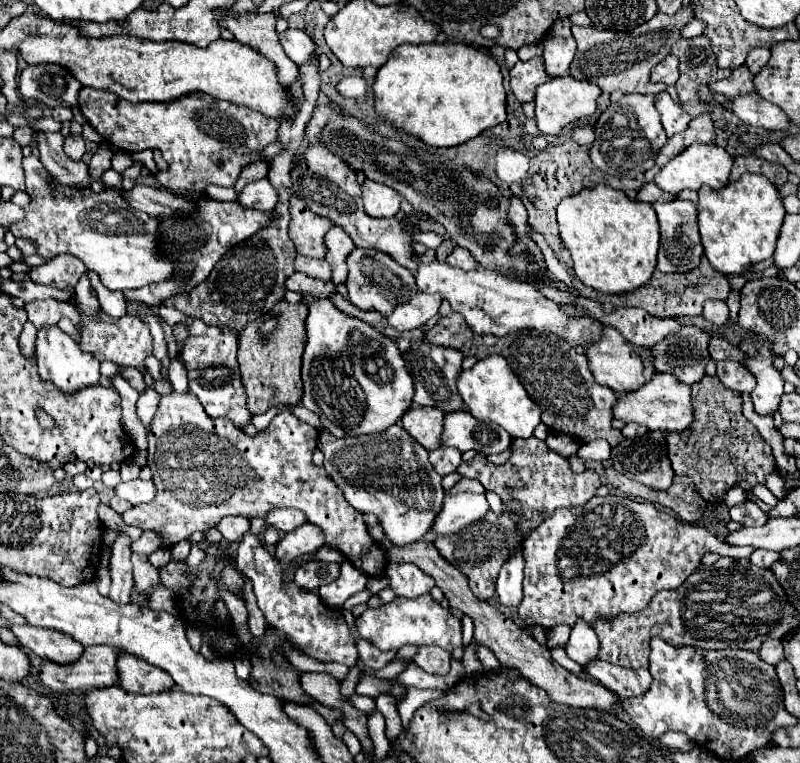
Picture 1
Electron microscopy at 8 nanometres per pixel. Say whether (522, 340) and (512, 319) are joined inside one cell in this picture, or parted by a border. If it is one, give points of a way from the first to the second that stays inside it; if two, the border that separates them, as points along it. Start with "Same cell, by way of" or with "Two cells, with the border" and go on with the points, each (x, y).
Two cells, with the border (475, 332), (479, 335), (491, 334), (495, 337), (504, 337), (523, 329), (536, 329), (540, 332), (556, 333), (556, 336), (559, 336), (562, 339)

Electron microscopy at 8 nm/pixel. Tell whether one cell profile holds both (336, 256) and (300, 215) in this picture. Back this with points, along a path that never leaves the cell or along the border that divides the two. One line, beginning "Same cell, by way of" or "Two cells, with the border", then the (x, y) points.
Two cells, with the border (325, 258), (327, 254), (327, 246), (326, 244), (324, 244), (324, 238), (327, 234), (327, 231), (336, 224)

